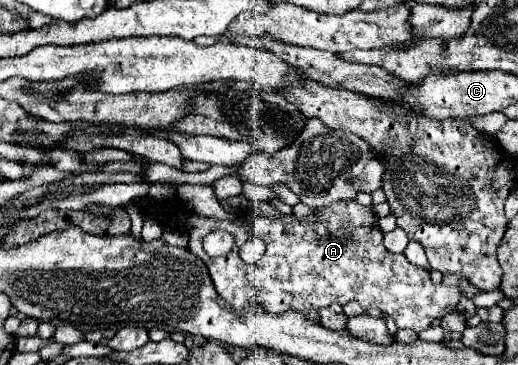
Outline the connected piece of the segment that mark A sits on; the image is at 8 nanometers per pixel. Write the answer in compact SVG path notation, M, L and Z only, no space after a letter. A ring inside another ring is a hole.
M356 201L324 207L320 209L320 215L312 219L296 219L294 215L280 219L244 215L242 221L248 219L254 225L256 235L266 243L266 253L256 265L246 265L240 257L240 247L248 241L250 233L238 223L192 213L174 215L172 211L168 211L168 217L164 217L164 211L148 211L148 215L168 227L178 225L190 233L190 251L206 263L216 293L234 309L248 309L254 301L258 301L266 313L278 315L286 309L308 313L332 303L346 305L350 301L358 301L364 309L376 307L394 317L398 329L412 329L420 333L428 329L428 325L440 317L446 307L456 307L460 285L470 297L478 291L460 275L446 275L442 285L434 285L428 269L412 265L402 253L390 253L382 243L382 231L372 207L364 207ZM216 229L228 231L236 239L234 249L226 257L208 257L202 249L202 239Z

